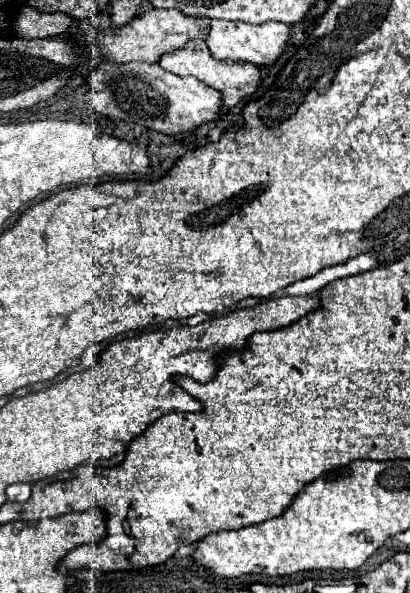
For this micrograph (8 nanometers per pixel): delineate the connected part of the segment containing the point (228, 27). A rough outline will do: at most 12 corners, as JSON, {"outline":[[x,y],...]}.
{"outline":[[211,21],[215,59],[275,65],[289,45],[283,23]]}

